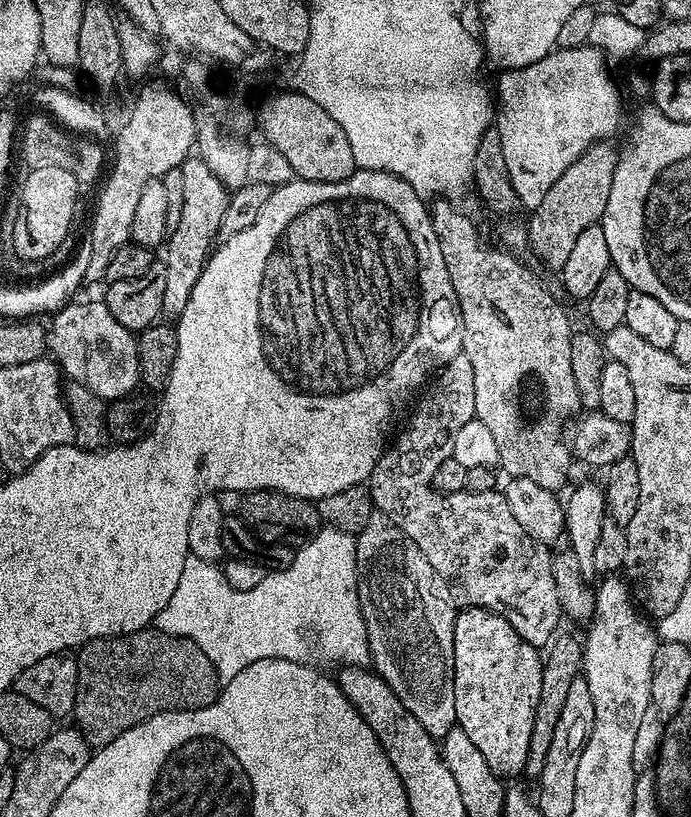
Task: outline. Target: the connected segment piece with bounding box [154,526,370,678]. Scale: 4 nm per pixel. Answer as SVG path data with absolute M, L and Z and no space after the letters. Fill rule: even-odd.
M321 527L312 539L295 549L290 566L281 572L269 571L254 590L239 591L228 586L223 571L216 564L189 554L182 566L182 578L170 602L156 615L155 627L179 636L200 649L221 678L231 678L250 662L266 658L289 660L299 664L336 664L364 666L369 663L368 640L364 637L364 622L360 618L360 603L356 589L356 538L351 532ZM304 624L312 627L312 640L303 632Z

